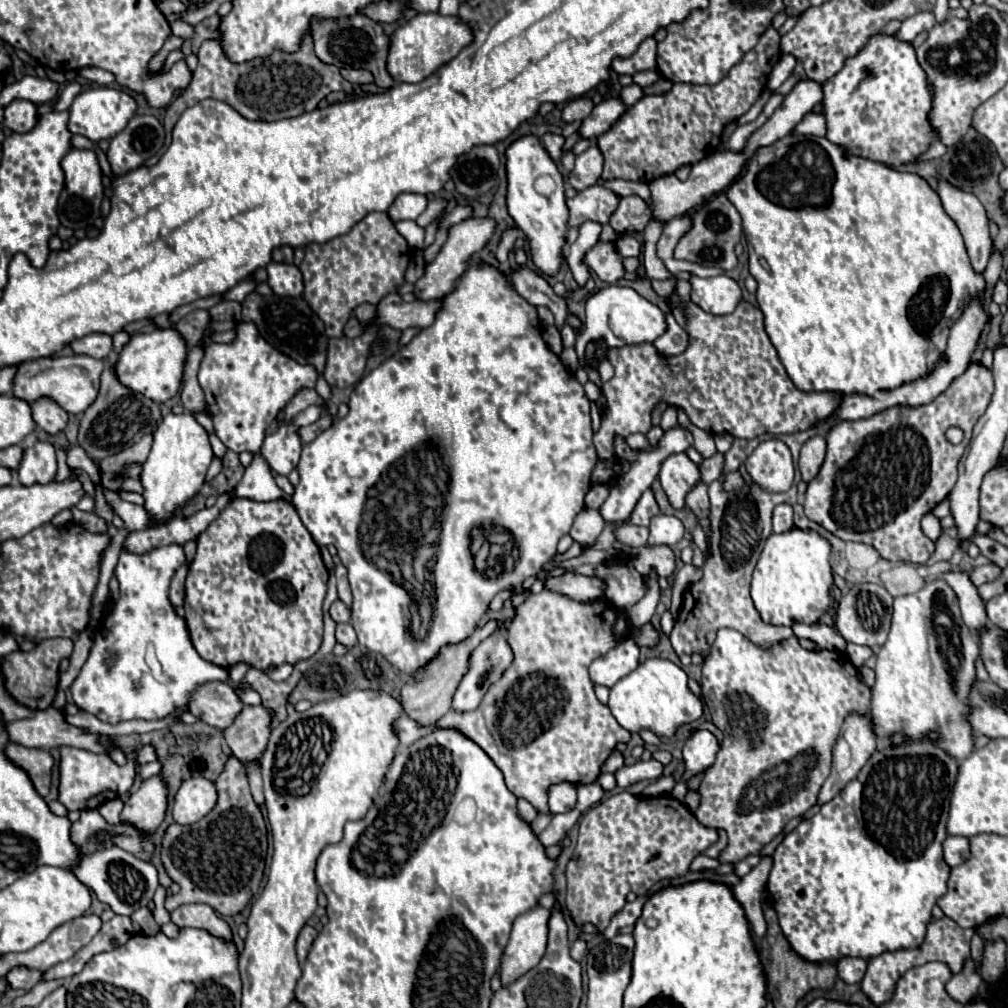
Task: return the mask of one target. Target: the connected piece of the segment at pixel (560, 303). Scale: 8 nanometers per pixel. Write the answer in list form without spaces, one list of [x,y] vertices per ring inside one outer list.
[[[519,268],[517,272],[513,272],[513,282],[515,282],[515,290],[529,304],[533,304],[533,306],[543,304],[543,306],[547,306],[555,314],[557,328],[561,328],[565,322],[569,326],[573,326],[575,330],[579,328],[581,322],[569,314],[567,302],[553,292],[553,288],[547,284],[547,280],[541,274],[537,274],[537,272],[529,270],[529,268]]]

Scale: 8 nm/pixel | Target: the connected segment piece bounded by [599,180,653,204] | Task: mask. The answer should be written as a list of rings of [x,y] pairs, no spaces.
[[[599,180],[601,186],[607,186],[611,188],[615,194],[619,196],[641,196],[645,202],[653,204],[653,198],[649,194],[649,186],[645,182],[625,182],[625,180],[611,180],[611,182],[605,182],[605,180]]]

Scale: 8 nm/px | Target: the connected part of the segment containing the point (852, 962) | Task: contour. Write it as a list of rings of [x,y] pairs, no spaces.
[[[843,958],[837,962],[837,974],[845,984],[859,984],[865,976],[867,962],[861,958]]]

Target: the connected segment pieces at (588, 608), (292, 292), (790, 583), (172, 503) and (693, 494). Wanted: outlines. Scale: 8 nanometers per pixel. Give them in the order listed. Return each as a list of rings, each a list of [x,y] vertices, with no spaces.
[[[543,588],[539,594],[529,594],[521,606],[517,606],[517,614],[507,632],[507,642],[513,650],[513,662],[509,670],[489,686],[487,694],[481,700],[481,706],[473,712],[455,712],[449,710],[443,718],[439,718],[433,726],[421,726],[413,722],[409,716],[401,716],[395,724],[401,746],[411,746],[425,734],[431,734],[439,728],[453,728],[465,738],[473,740],[477,746],[485,750],[485,754],[495,762],[495,766],[503,772],[507,788],[517,796],[531,802],[539,812],[547,810],[549,786],[557,782],[571,784],[591,784],[599,778],[605,760],[611,756],[619,742],[629,742],[631,732],[625,730],[611,714],[607,704],[601,704],[595,696],[593,682],[589,678],[589,666],[595,658],[607,654],[613,646],[619,644],[619,634],[615,630],[617,622],[605,622],[603,610],[609,610],[611,602],[607,598],[599,598],[593,602],[577,602],[557,594],[553,590]]]
[[[277,264],[267,266],[269,286],[279,296],[299,296],[303,292],[303,278],[295,264]]]
[[[793,528],[789,532],[769,536],[769,540],[765,542],[765,548],[761,552],[761,558],[757,562],[757,568],[753,572],[753,582],[751,582],[751,598],[765,624],[793,626],[793,622],[803,622],[803,624],[819,622],[819,618],[831,606],[829,590],[833,586],[833,574],[831,574],[831,566],[829,566],[829,552],[831,552],[829,542],[823,540],[813,530]]]
[[[191,412],[167,414],[153,432],[153,448],[143,464],[141,484],[145,488],[145,508],[159,520],[165,520],[177,506],[185,506],[203,486],[207,468],[213,460],[209,434]]]
[[[701,480],[687,494],[687,506],[695,512],[695,516],[699,518],[705,534],[709,536],[709,518],[707,518],[707,512],[709,512],[709,496],[707,496],[707,486]]]

